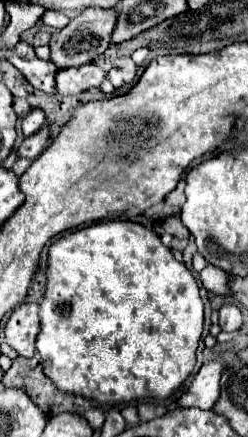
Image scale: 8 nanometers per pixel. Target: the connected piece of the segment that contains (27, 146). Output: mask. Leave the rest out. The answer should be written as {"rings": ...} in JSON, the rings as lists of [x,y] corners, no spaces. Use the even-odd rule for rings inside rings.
{"rings":[[[45,124],[37,134],[29,136],[29,138],[25,138],[25,140],[21,142],[21,146],[17,148],[17,158],[19,158],[19,160],[21,160],[21,158],[25,158],[25,160],[35,160],[35,158],[45,150],[47,142],[49,142],[49,126]]]}

